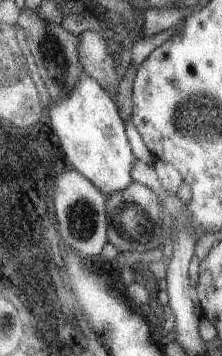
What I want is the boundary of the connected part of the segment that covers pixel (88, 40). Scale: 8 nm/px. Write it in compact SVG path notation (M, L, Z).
M83 31L77 37L77 55L83 72L93 78L111 97L111 89L118 86L118 83L111 81L115 78L115 66L108 49L100 45L95 31Z

